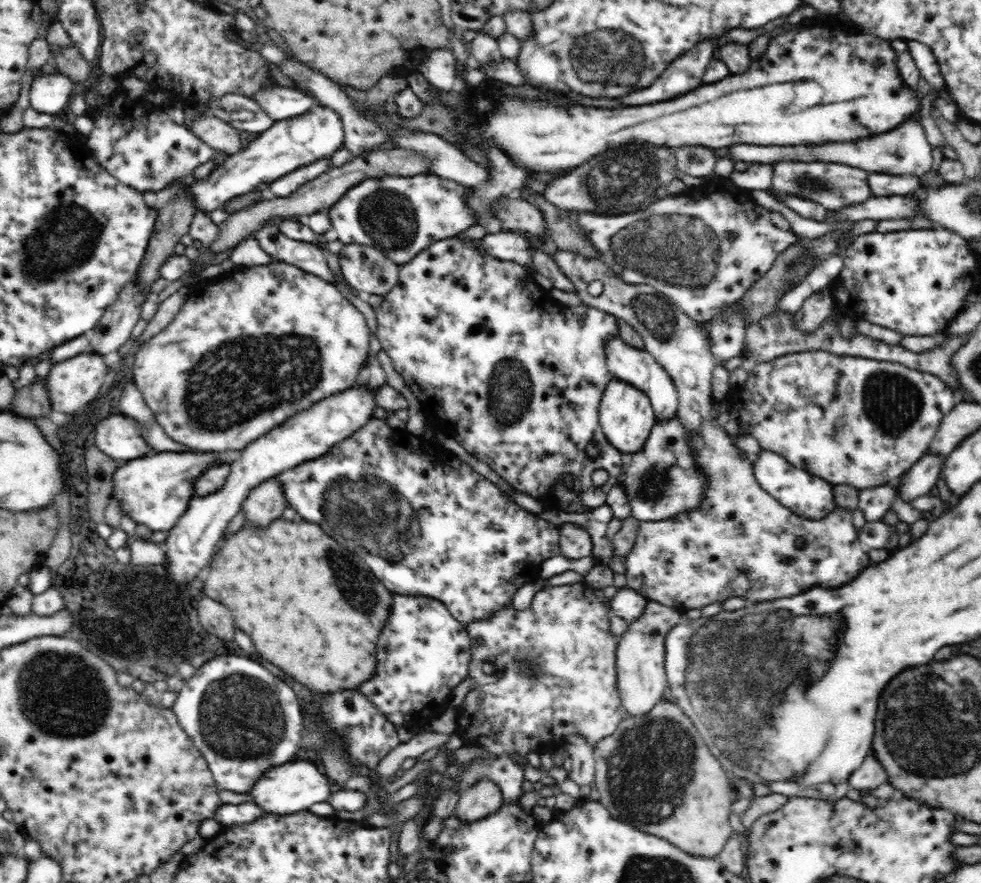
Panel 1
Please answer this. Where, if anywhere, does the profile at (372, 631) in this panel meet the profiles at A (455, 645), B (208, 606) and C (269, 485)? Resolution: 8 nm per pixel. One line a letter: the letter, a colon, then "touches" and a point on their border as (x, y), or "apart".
A: touches (376, 645)
B: touches (223, 605)
C: touches (262, 527)

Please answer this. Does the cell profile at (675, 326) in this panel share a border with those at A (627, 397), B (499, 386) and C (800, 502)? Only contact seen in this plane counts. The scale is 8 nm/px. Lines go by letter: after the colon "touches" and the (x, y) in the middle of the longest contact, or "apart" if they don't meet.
A: apart
B: touches (599, 310)
C: touches (779, 500)

